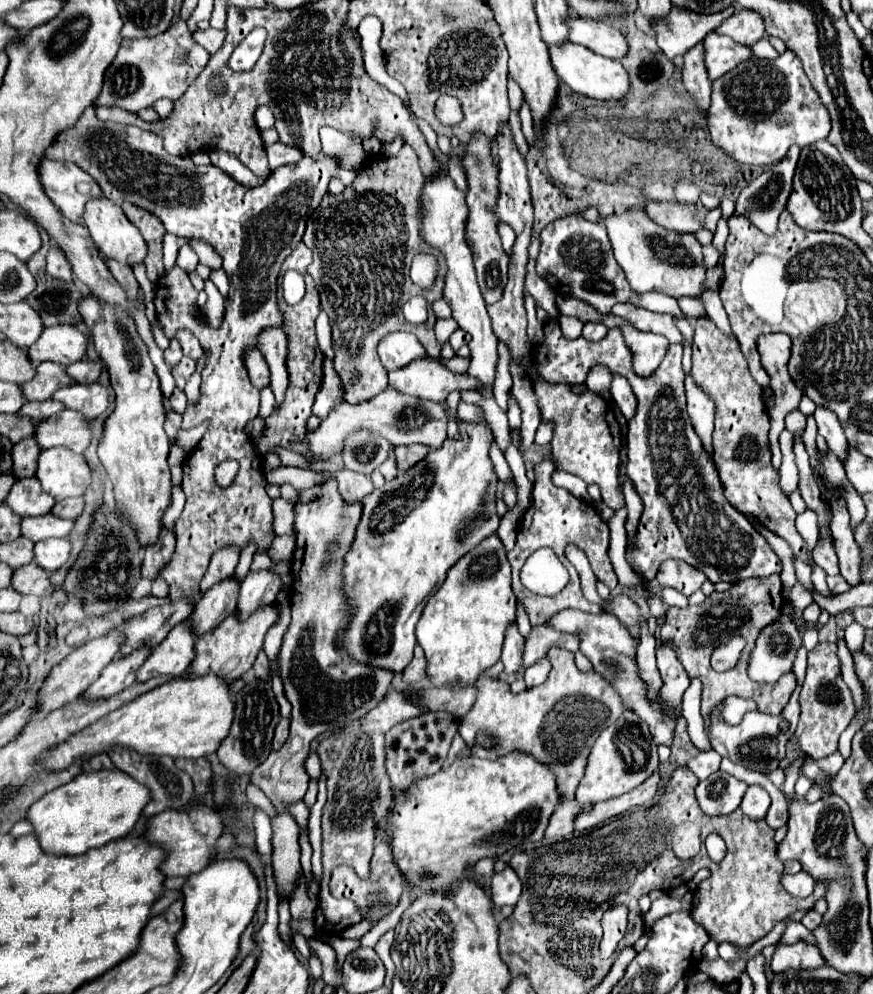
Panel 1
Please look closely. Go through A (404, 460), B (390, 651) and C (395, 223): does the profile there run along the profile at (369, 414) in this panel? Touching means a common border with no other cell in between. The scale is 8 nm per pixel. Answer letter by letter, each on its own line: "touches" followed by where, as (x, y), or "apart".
A: touches (414, 443)
B: touches (440, 445)
C: touches (364, 400)

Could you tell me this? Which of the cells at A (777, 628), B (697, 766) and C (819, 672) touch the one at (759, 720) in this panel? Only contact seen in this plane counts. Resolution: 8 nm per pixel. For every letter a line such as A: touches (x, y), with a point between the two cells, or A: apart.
A: touches (794, 657)
B: touches (717, 753)
C: touches (800, 691)

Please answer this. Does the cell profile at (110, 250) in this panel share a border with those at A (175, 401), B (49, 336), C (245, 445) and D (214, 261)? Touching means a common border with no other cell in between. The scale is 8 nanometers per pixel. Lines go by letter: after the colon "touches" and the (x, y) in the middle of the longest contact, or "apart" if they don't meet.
A: apart
B: apart
C: touches (112, 200)
D: apart

